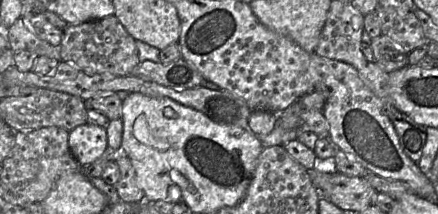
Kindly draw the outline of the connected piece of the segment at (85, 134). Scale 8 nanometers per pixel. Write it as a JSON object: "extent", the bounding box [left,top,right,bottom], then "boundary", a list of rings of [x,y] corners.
{"extent":[69,124,108,167],"boundary":[[[84,124],[69,131],[69,148],[81,167],[106,155],[108,151],[106,127]]]}

